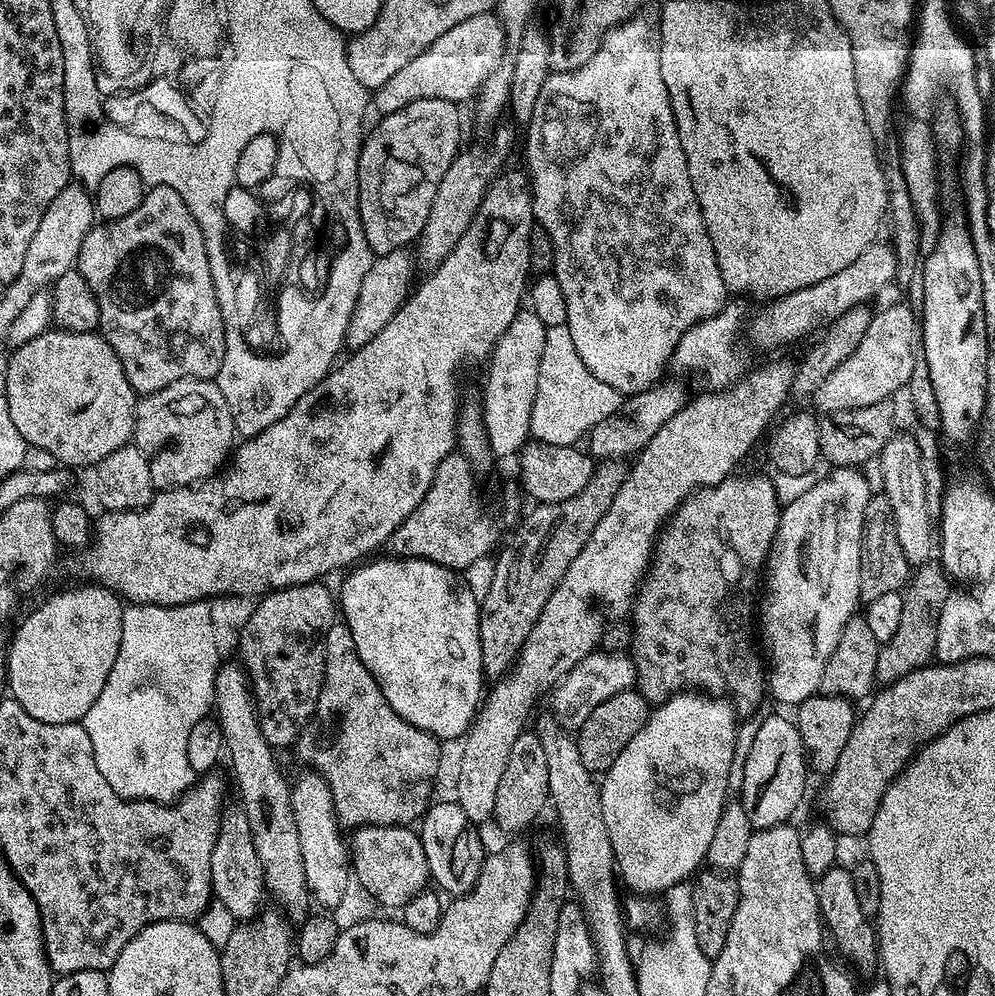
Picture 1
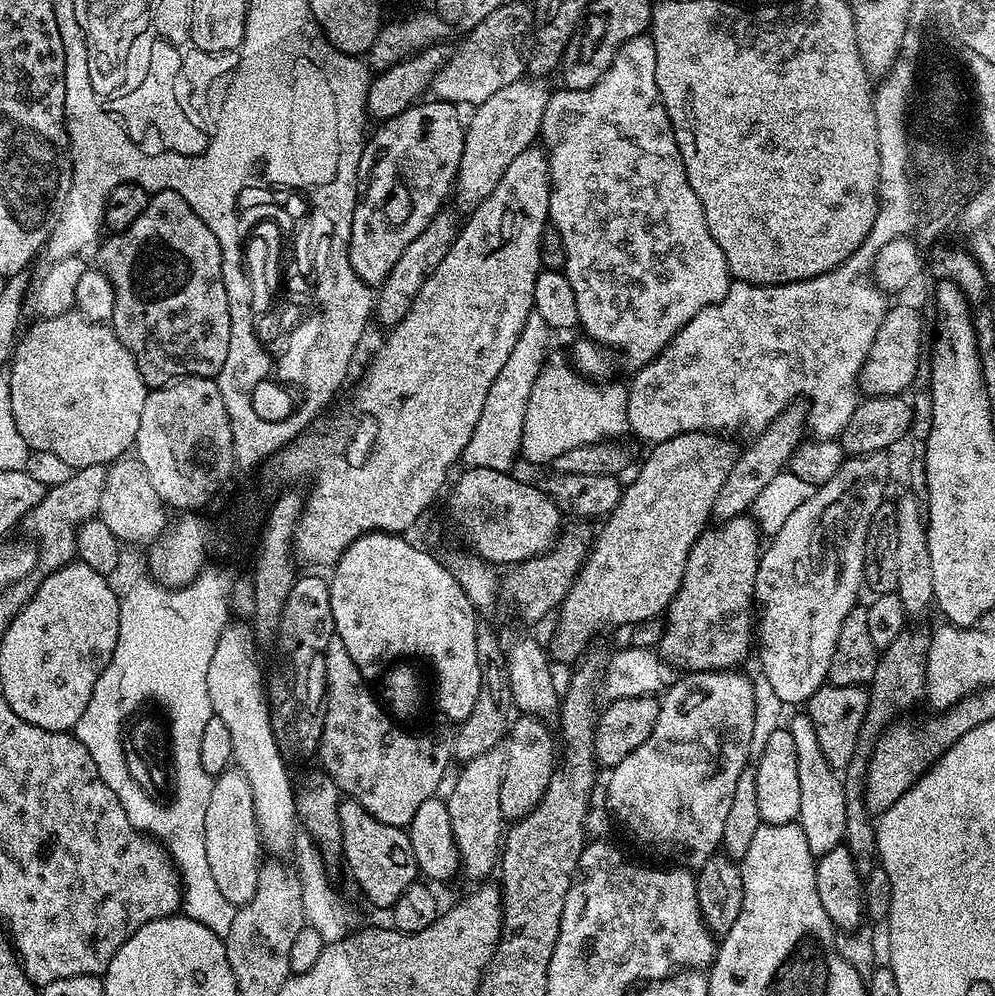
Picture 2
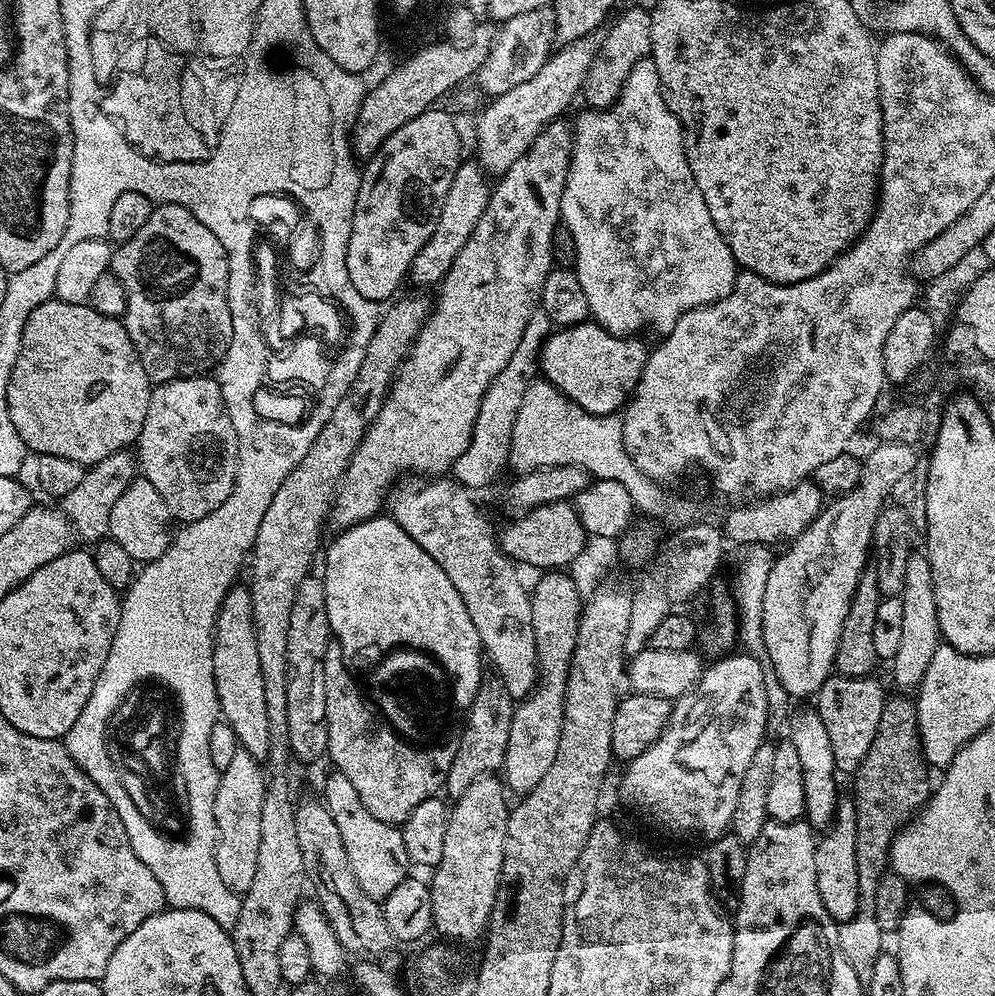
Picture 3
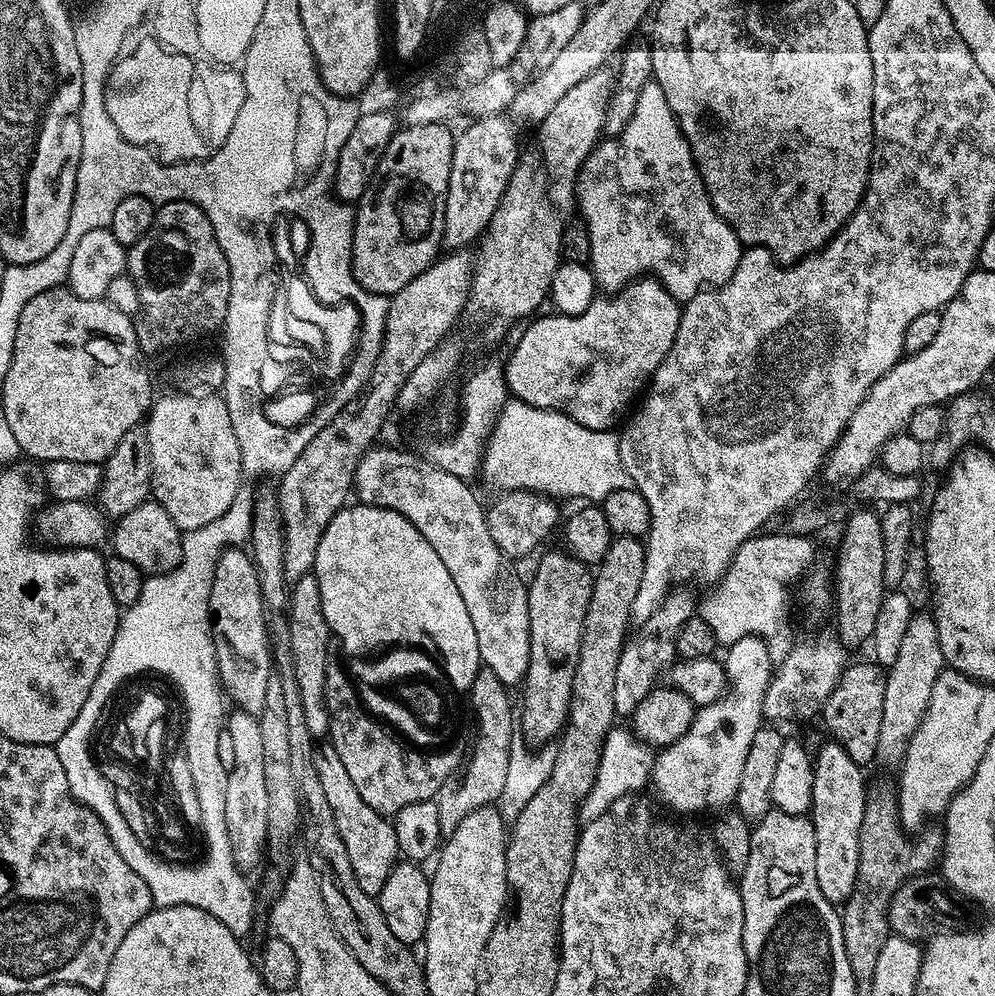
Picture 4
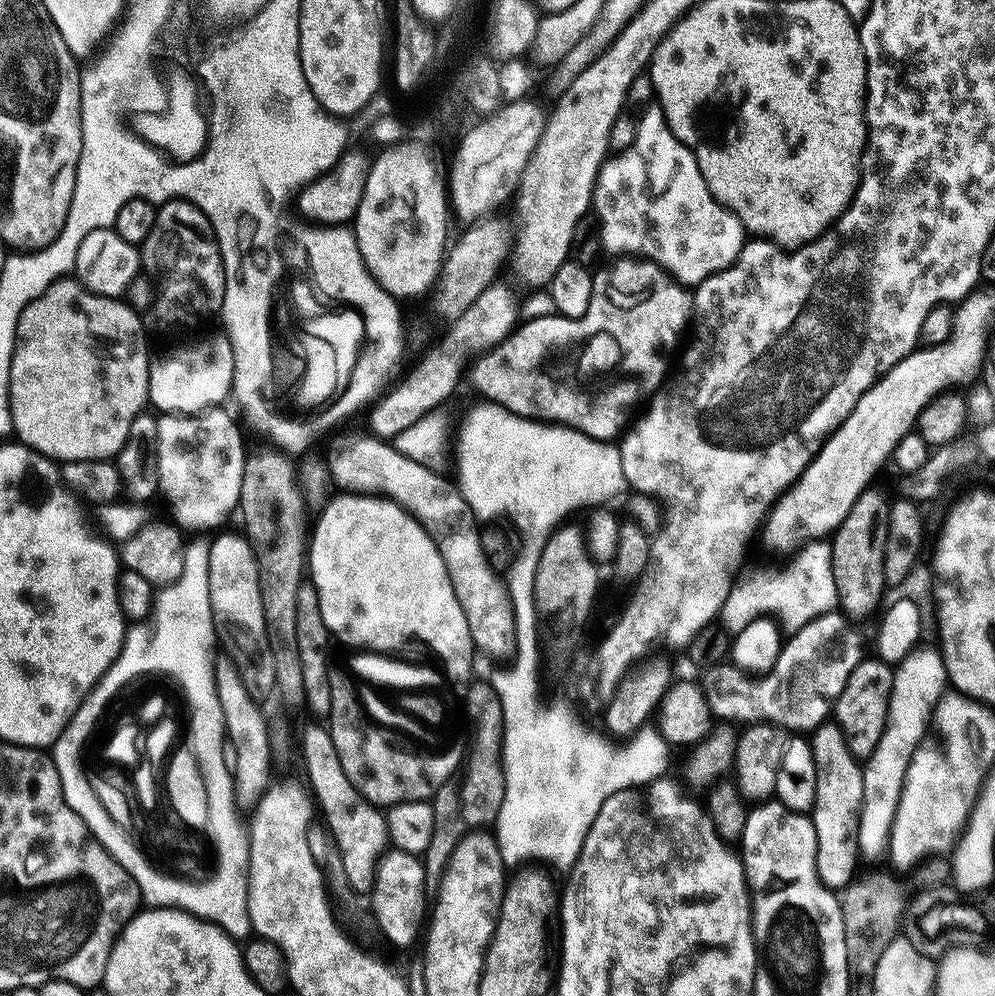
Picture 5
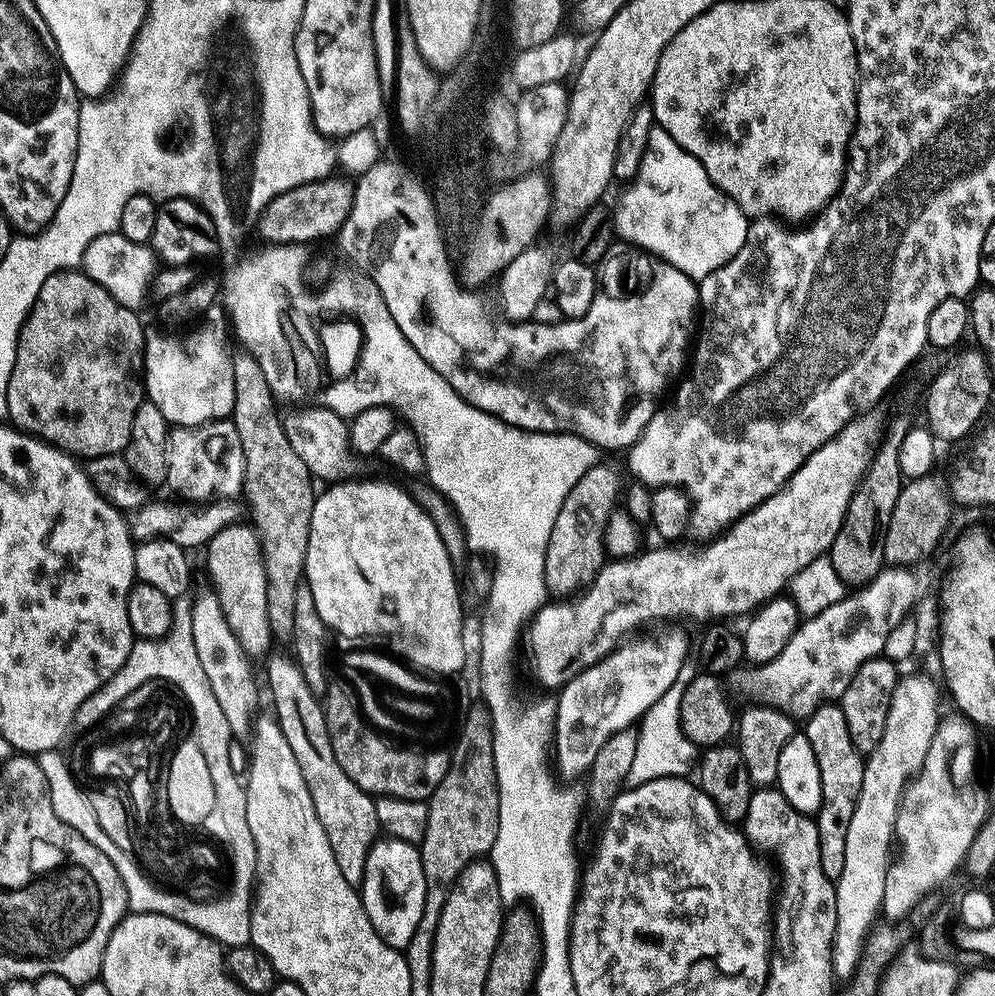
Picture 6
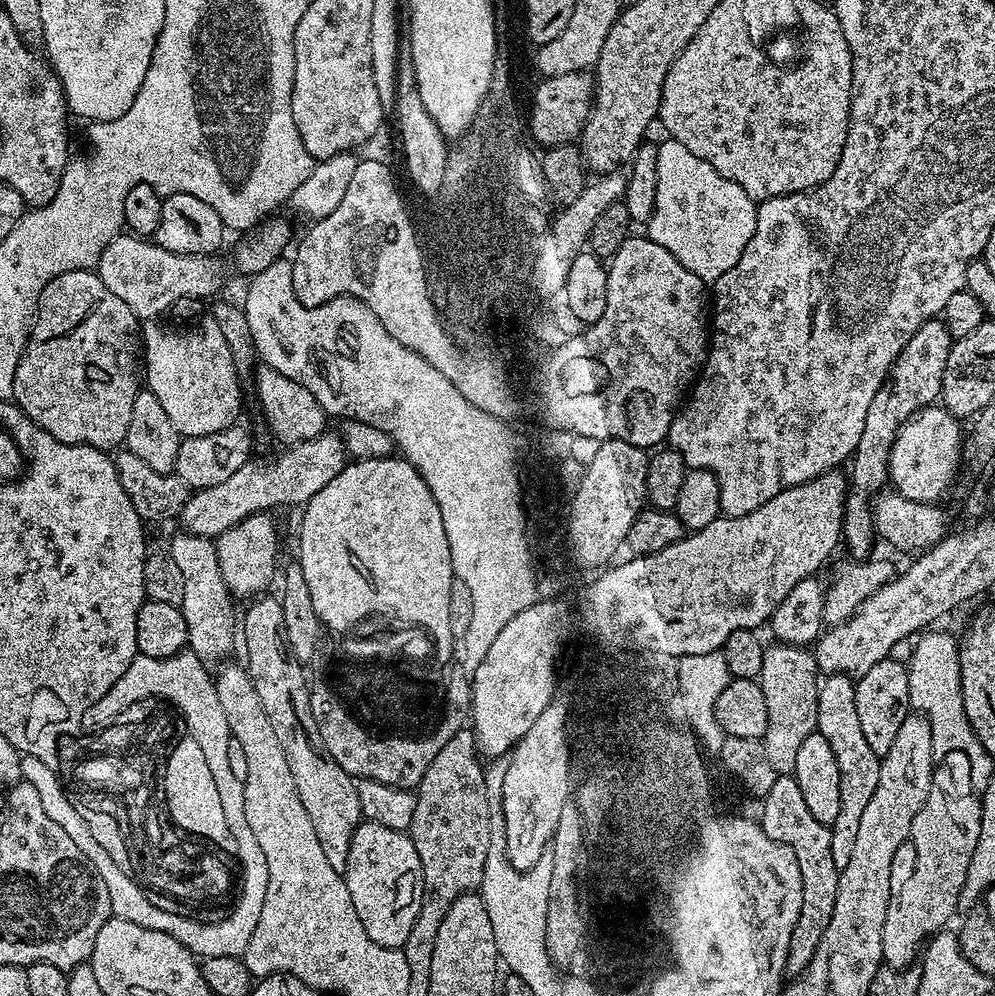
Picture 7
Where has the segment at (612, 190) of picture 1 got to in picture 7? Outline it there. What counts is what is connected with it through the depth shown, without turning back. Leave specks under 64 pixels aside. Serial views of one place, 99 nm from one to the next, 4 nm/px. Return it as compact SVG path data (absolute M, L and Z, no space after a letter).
M664 138L658 144L658 188L654 198L654 214L646 225L648 239L658 242L658 246L666 246L686 270L698 274L698 278L705 282L714 282L730 266L742 258L742 250L746 250L746 242L750 242L750 234L754 234L756 225L757 201L751 200L738 186L738 182L730 182L714 170L714 166L705 164L702 158L694 158L682 142L671 138Z

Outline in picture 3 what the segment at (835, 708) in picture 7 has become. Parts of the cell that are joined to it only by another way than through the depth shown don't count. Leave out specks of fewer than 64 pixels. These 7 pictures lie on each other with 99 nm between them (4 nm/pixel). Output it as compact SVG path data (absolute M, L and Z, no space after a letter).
M844 798L837 803L835 815L830 827L816 842L814 854L814 874L818 882L818 898L826 906L826 914L842 925L854 914L860 905L858 894L858 862L854 858L854 834L856 833L856 807L851 798Z

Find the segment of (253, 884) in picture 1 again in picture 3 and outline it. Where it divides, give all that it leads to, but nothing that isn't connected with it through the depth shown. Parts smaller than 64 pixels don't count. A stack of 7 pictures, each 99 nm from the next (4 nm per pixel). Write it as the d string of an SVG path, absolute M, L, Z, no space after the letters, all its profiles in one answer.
M237 750L230 766L220 773L218 790L214 794L214 822L216 823L216 865L218 878L230 891L243 894L250 890L250 882L254 882L254 870L258 870L258 842L262 830L262 798L266 776L260 773L261 763L248 752Z

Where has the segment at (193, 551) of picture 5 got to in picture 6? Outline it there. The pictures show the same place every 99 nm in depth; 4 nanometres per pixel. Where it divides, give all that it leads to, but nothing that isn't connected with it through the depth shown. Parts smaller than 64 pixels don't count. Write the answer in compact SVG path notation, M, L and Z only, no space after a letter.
M184 606L184 608L177 607L175 609L172 617L172 629L162 639L137 639L132 645L126 662L118 670L118 674L114 674L114 678L110 678L93 696L86 698L86 702L82 702L82 706L76 711L74 724L77 729L79 727L85 728L84 730L95 728L123 700L127 700L129 696L135 696L136 692L142 686L153 682L167 684L179 692L180 697L184 700L185 725L188 727L184 734L184 740L192 740L194 746L202 750L202 755L206 758L207 769L210 770L211 785L214 786L214 808L210 819L210 832L211 835L215 836L224 845L230 857L231 880L230 891L227 894L221 896L218 900L205 900L203 902L193 903L190 906L189 901L181 898L177 893L171 890L165 890L161 885L153 882L146 875L144 869L132 859L131 852L119 848L114 842L114 838L110 834L106 834L106 830L102 830L102 825L97 822L96 817L92 814L92 809L88 806L88 796L80 789L77 777L74 775L71 767L66 766L65 757L63 760L59 756L61 753L56 750L39 753L40 769L42 770L42 774L46 774L48 793L52 799L52 805L58 814L58 818L62 818L62 822L69 824L74 830L78 830L78 834L82 834L82 838L86 838L91 844L98 846L98 850L102 850L114 862L114 866L126 886L128 907L132 912L157 912L158 914L166 914L170 918L174 918L178 922L182 922L186 926L190 926L194 930L206 934L211 940L215 940L221 946L237 948L238 946L249 943L252 938L250 934L250 918L252 917L251 906L254 899L254 881L256 878L256 851L254 850L254 838L250 834L250 826L246 823L246 794L244 793L244 784L241 777L230 766L230 744L234 741L234 734L226 722L226 714L222 714L222 706L218 706L218 698L214 698L214 690L210 690L210 682L206 682L206 670L202 670L202 662L198 662L198 654L194 650L191 607Z

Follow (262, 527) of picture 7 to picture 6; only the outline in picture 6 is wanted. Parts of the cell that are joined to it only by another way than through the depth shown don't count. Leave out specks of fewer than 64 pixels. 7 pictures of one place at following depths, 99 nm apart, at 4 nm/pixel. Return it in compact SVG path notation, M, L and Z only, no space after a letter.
M237 522L218 530L206 546L207 552L208 576L212 579L210 588L216 593L230 630L234 630L234 638L238 638L242 650L249 657L263 657L268 642L272 642L274 637L266 614L266 566L256 529L247 523Z

